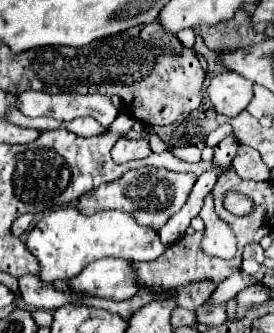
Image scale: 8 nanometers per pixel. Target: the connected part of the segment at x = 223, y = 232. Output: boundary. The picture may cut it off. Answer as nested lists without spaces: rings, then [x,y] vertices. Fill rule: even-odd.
[[[212,195],[206,197],[204,207],[200,211],[200,217],[204,219],[206,227],[204,227],[204,239],[202,239],[202,251],[206,255],[212,257],[224,257],[230,259],[236,255],[236,235],[232,231],[232,227],[228,227],[226,221],[222,221],[216,213],[214,213],[214,203],[212,203]]]

